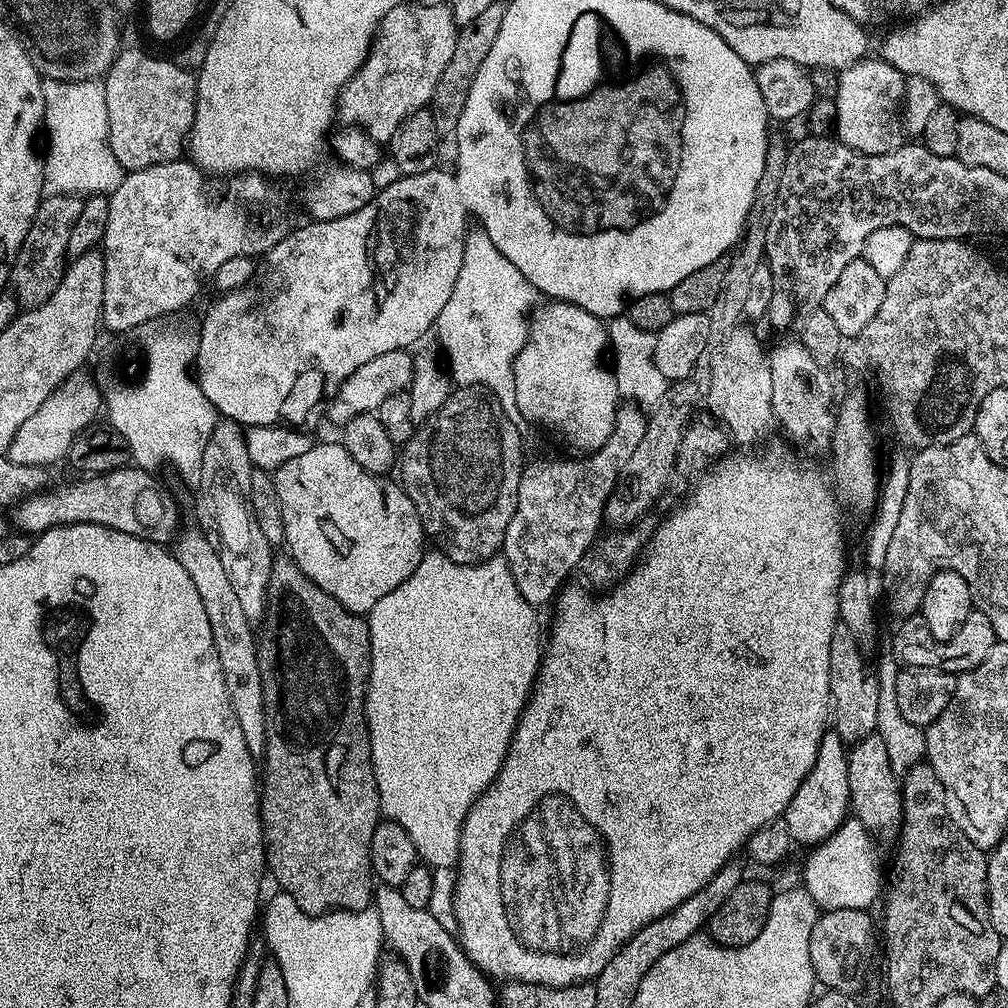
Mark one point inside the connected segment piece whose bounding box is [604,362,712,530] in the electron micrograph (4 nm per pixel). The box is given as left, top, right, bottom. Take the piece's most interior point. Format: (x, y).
(642, 480)

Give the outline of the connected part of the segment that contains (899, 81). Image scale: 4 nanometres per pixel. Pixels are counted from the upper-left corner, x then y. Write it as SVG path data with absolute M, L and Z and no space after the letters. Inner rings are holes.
M865 58L839 73L835 135L846 146L862 154L886 154L905 143L902 119L906 77L894 66L879 58Z

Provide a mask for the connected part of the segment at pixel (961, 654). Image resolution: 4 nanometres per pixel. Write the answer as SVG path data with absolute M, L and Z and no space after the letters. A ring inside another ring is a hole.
M975 610L964 619L962 626L958 626L958 630L954 630L954 634L950 634L950 638L945 640L934 639L928 632L926 622L918 614L901 619L897 624L900 625L892 636L890 654L897 664L905 668L937 668L953 674L968 672L978 666L982 658L986 658L986 654L990 654L992 647L998 643L994 626L990 626L990 618Z

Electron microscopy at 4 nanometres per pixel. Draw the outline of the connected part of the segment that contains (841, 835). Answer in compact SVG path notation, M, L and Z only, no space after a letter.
M855 818L845 819L843 824L838 826L838 830L829 838L824 841L822 844L815 845L815 848L811 851L813 852L808 861L804 864L804 880L802 880L802 886L807 889L808 893L814 898L816 904L824 910L868 910L873 906L872 903L879 901L882 896L882 888L880 892L880 852L876 849L877 841L874 839L871 832L868 831L868 828L862 823L861 820Z

